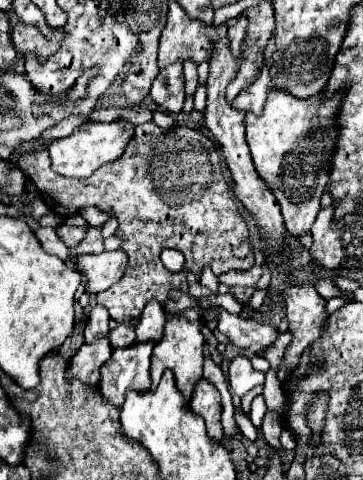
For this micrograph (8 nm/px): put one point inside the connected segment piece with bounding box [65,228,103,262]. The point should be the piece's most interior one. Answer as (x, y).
(92, 243)

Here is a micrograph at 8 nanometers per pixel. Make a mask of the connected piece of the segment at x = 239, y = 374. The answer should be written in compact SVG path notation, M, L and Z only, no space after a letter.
M235 356L229 364L229 388L233 394L243 396L251 388L265 382L265 374L253 370L247 356Z

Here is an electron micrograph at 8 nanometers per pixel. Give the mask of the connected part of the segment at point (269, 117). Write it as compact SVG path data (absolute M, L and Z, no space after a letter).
M277 92L267 98L261 116L247 116L245 130L253 164L275 194L285 228L293 236L309 232L321 208L319 202L329 182L329 160L337 140L335 116L341 100L341 94L329 100L325 100L323 94L309 100L295 100L287 92Z

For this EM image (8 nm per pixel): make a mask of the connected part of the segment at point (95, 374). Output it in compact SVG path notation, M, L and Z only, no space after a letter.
M99 338L95 344L83 344L79 352L69 360L69 368L65 372L67 380L81 380L87 386L97 386L99 382L99 368L109 360L113 348L107 338Z

